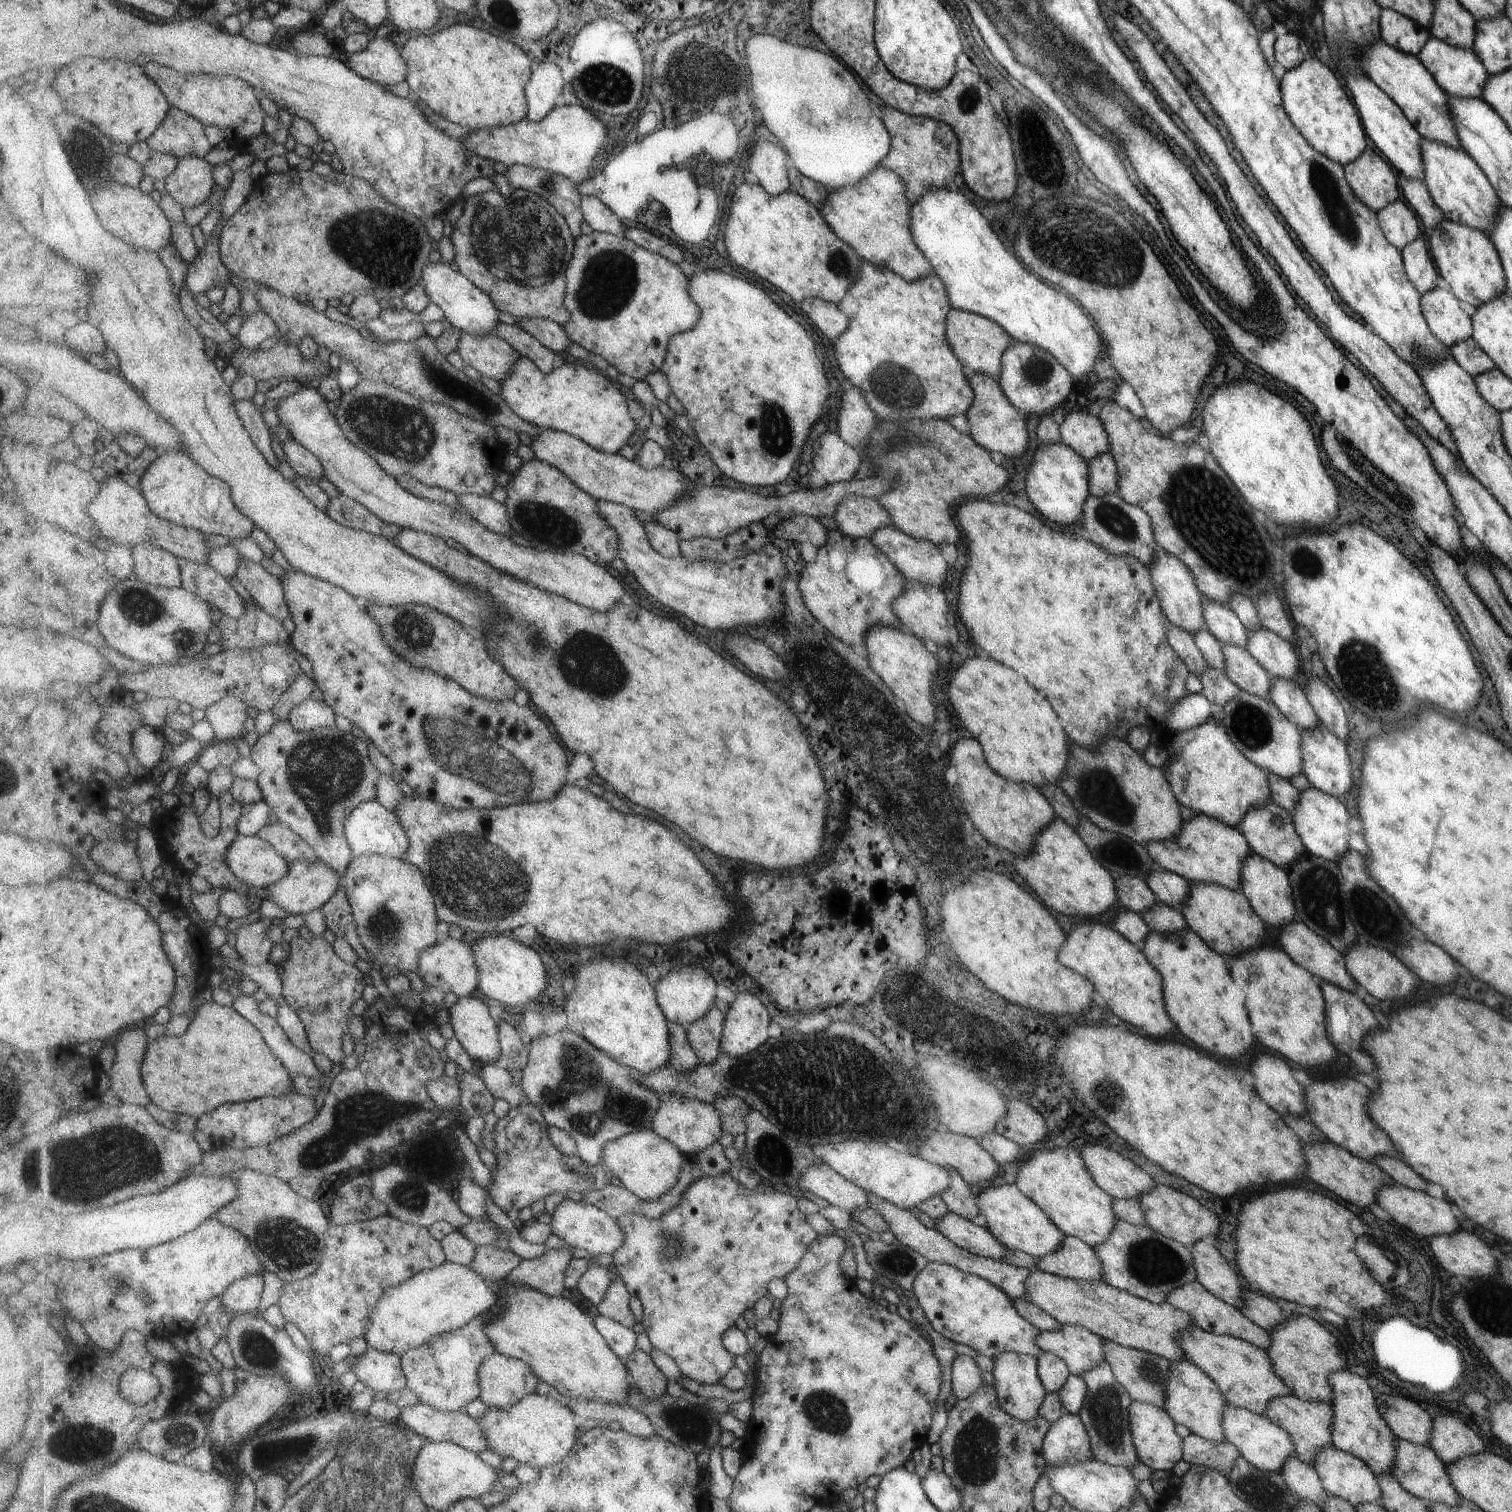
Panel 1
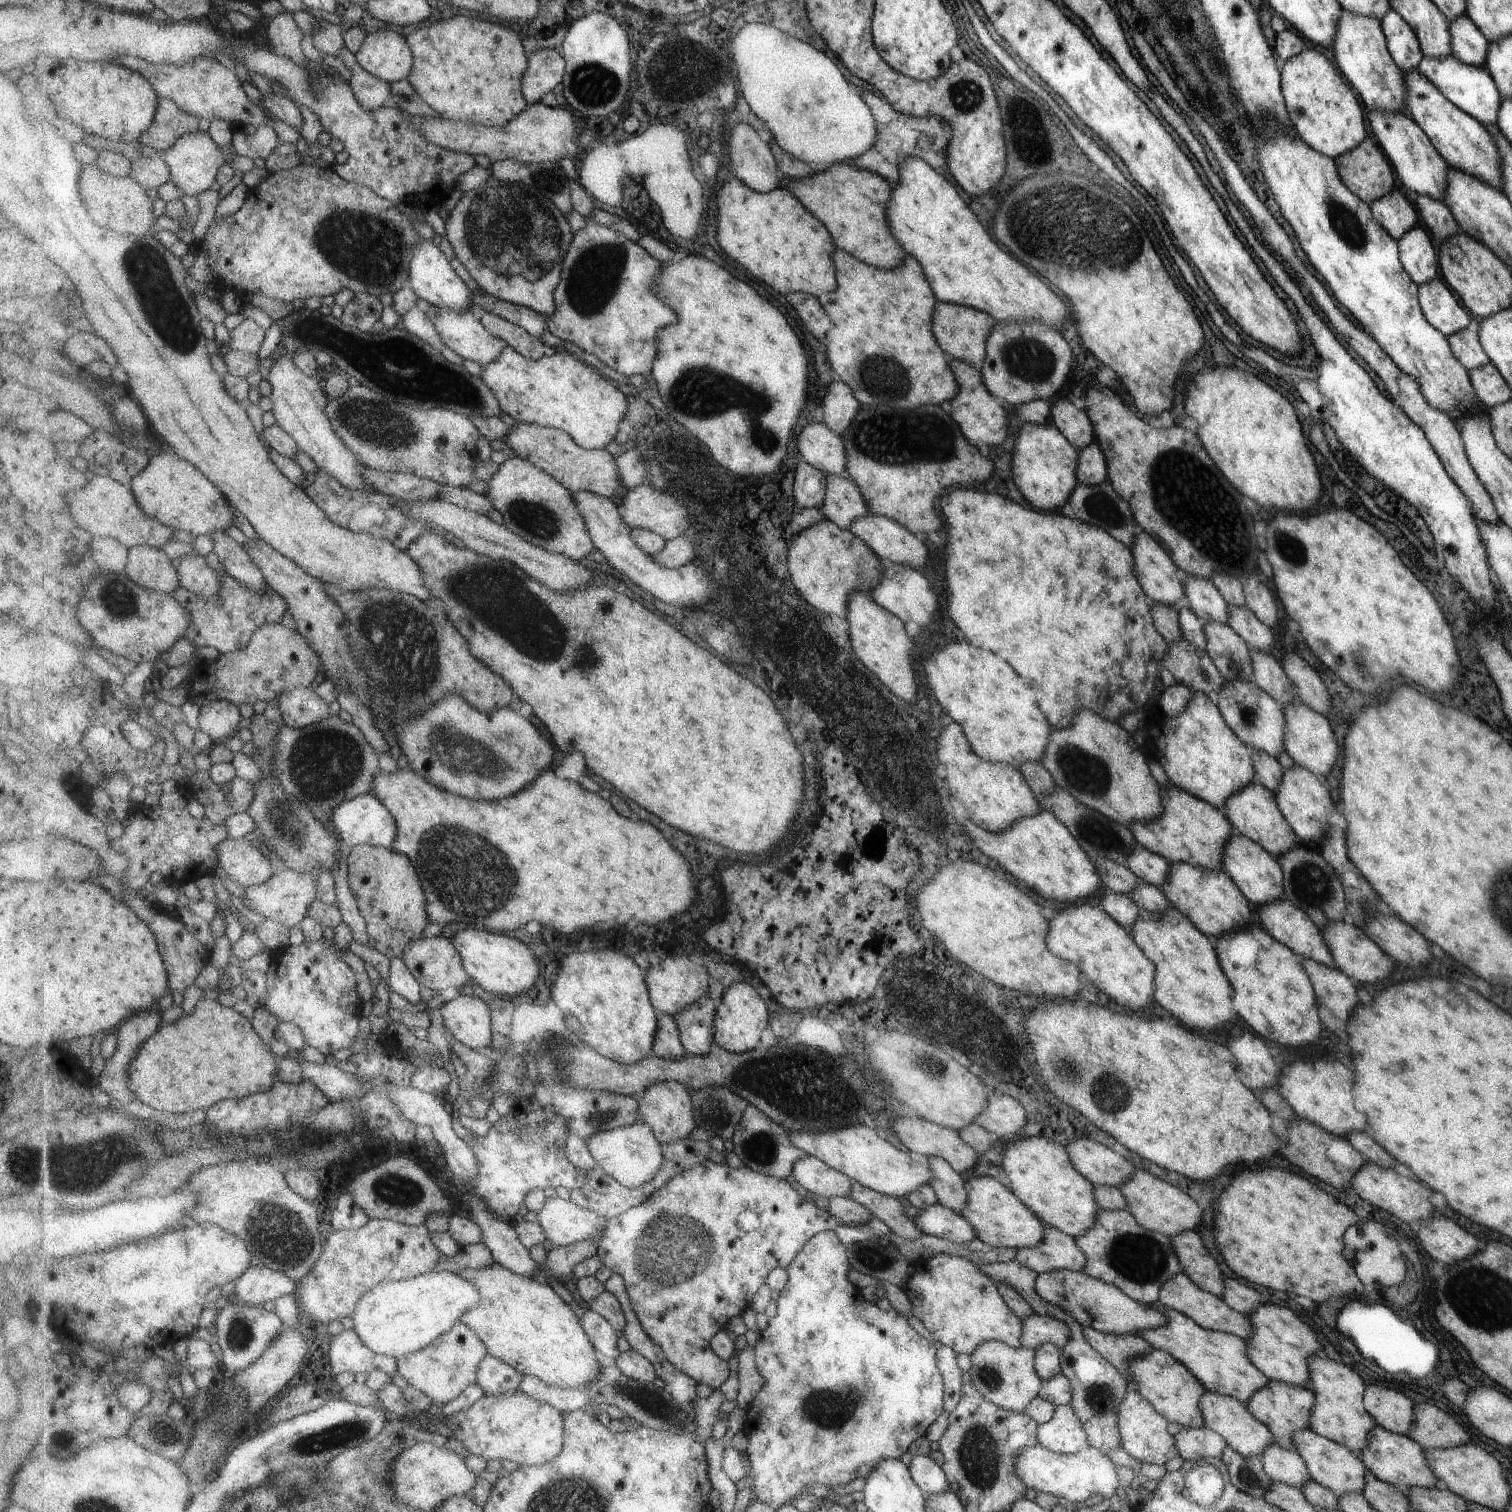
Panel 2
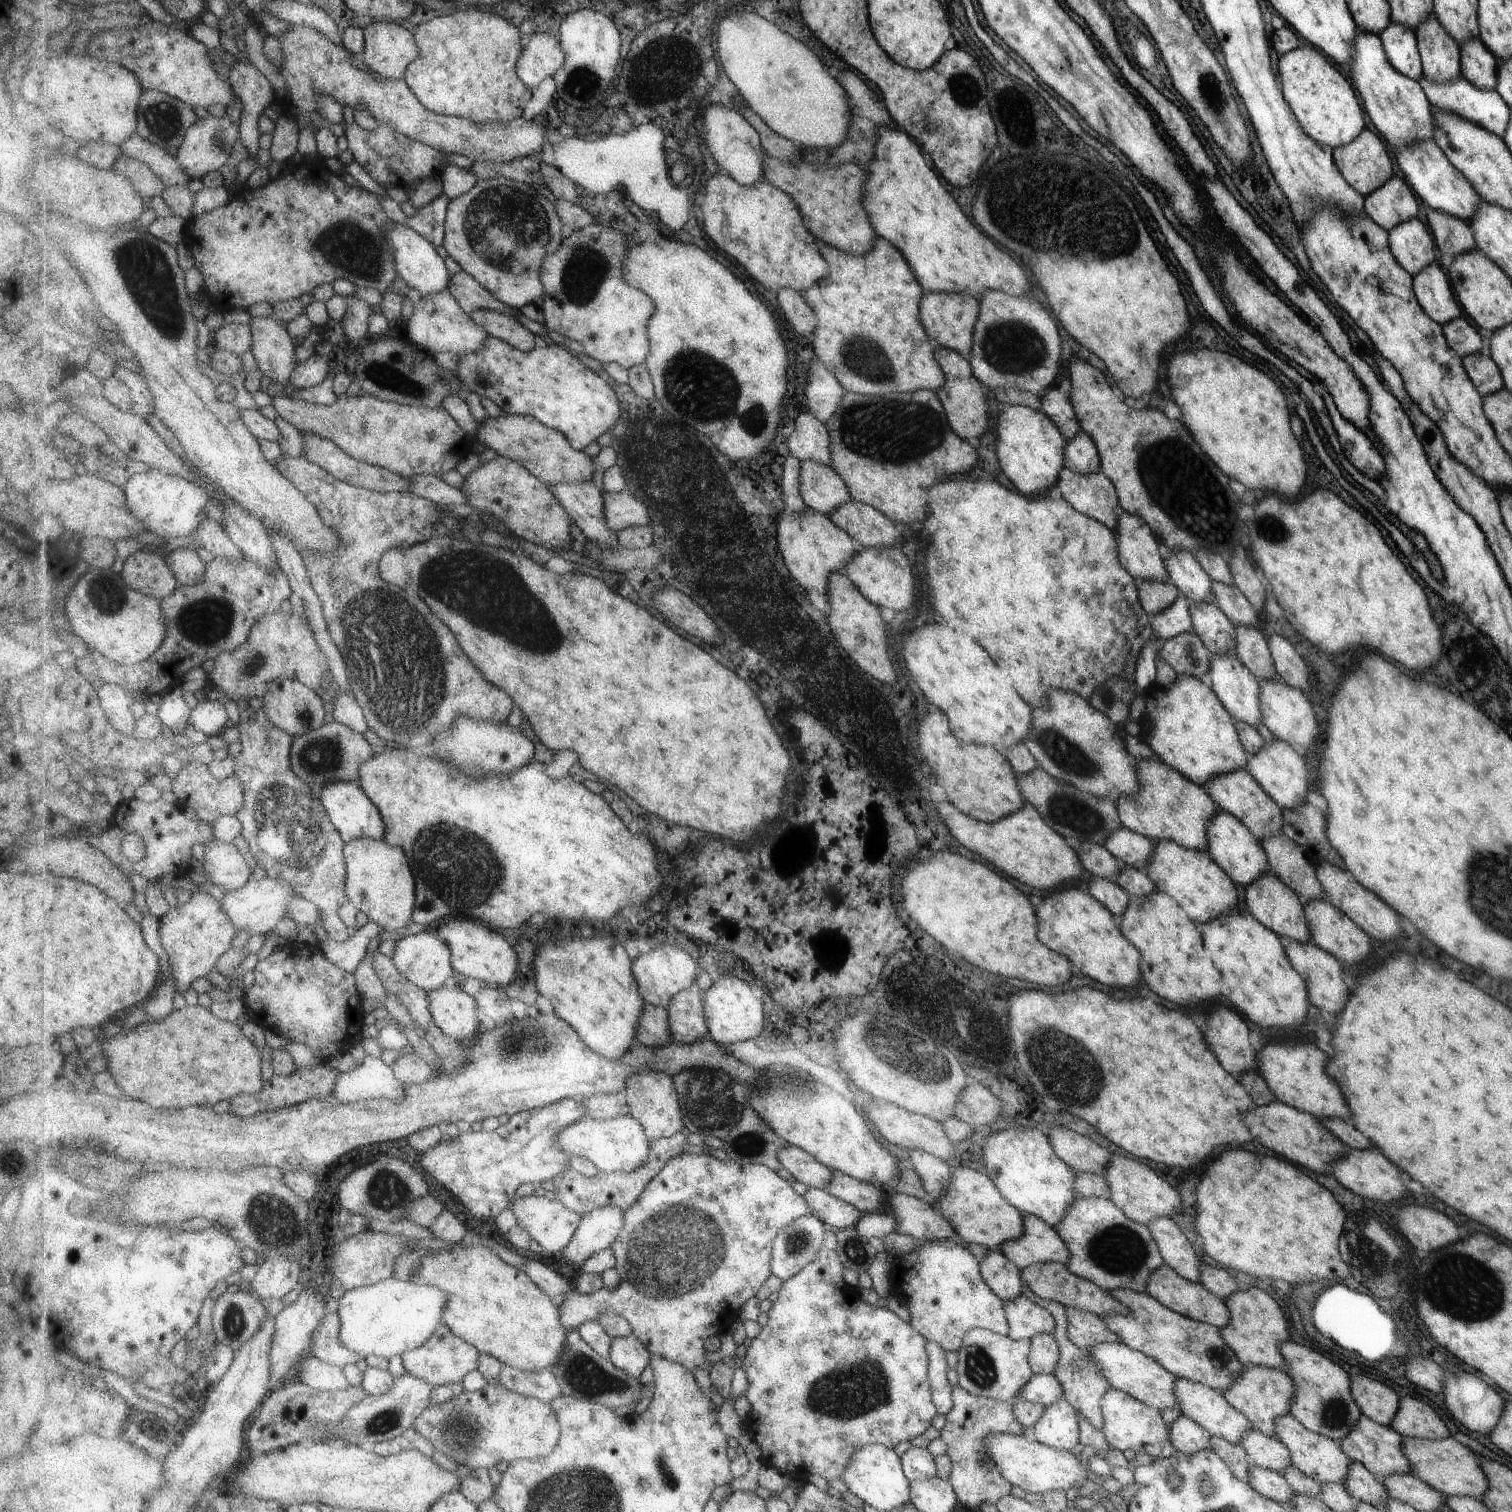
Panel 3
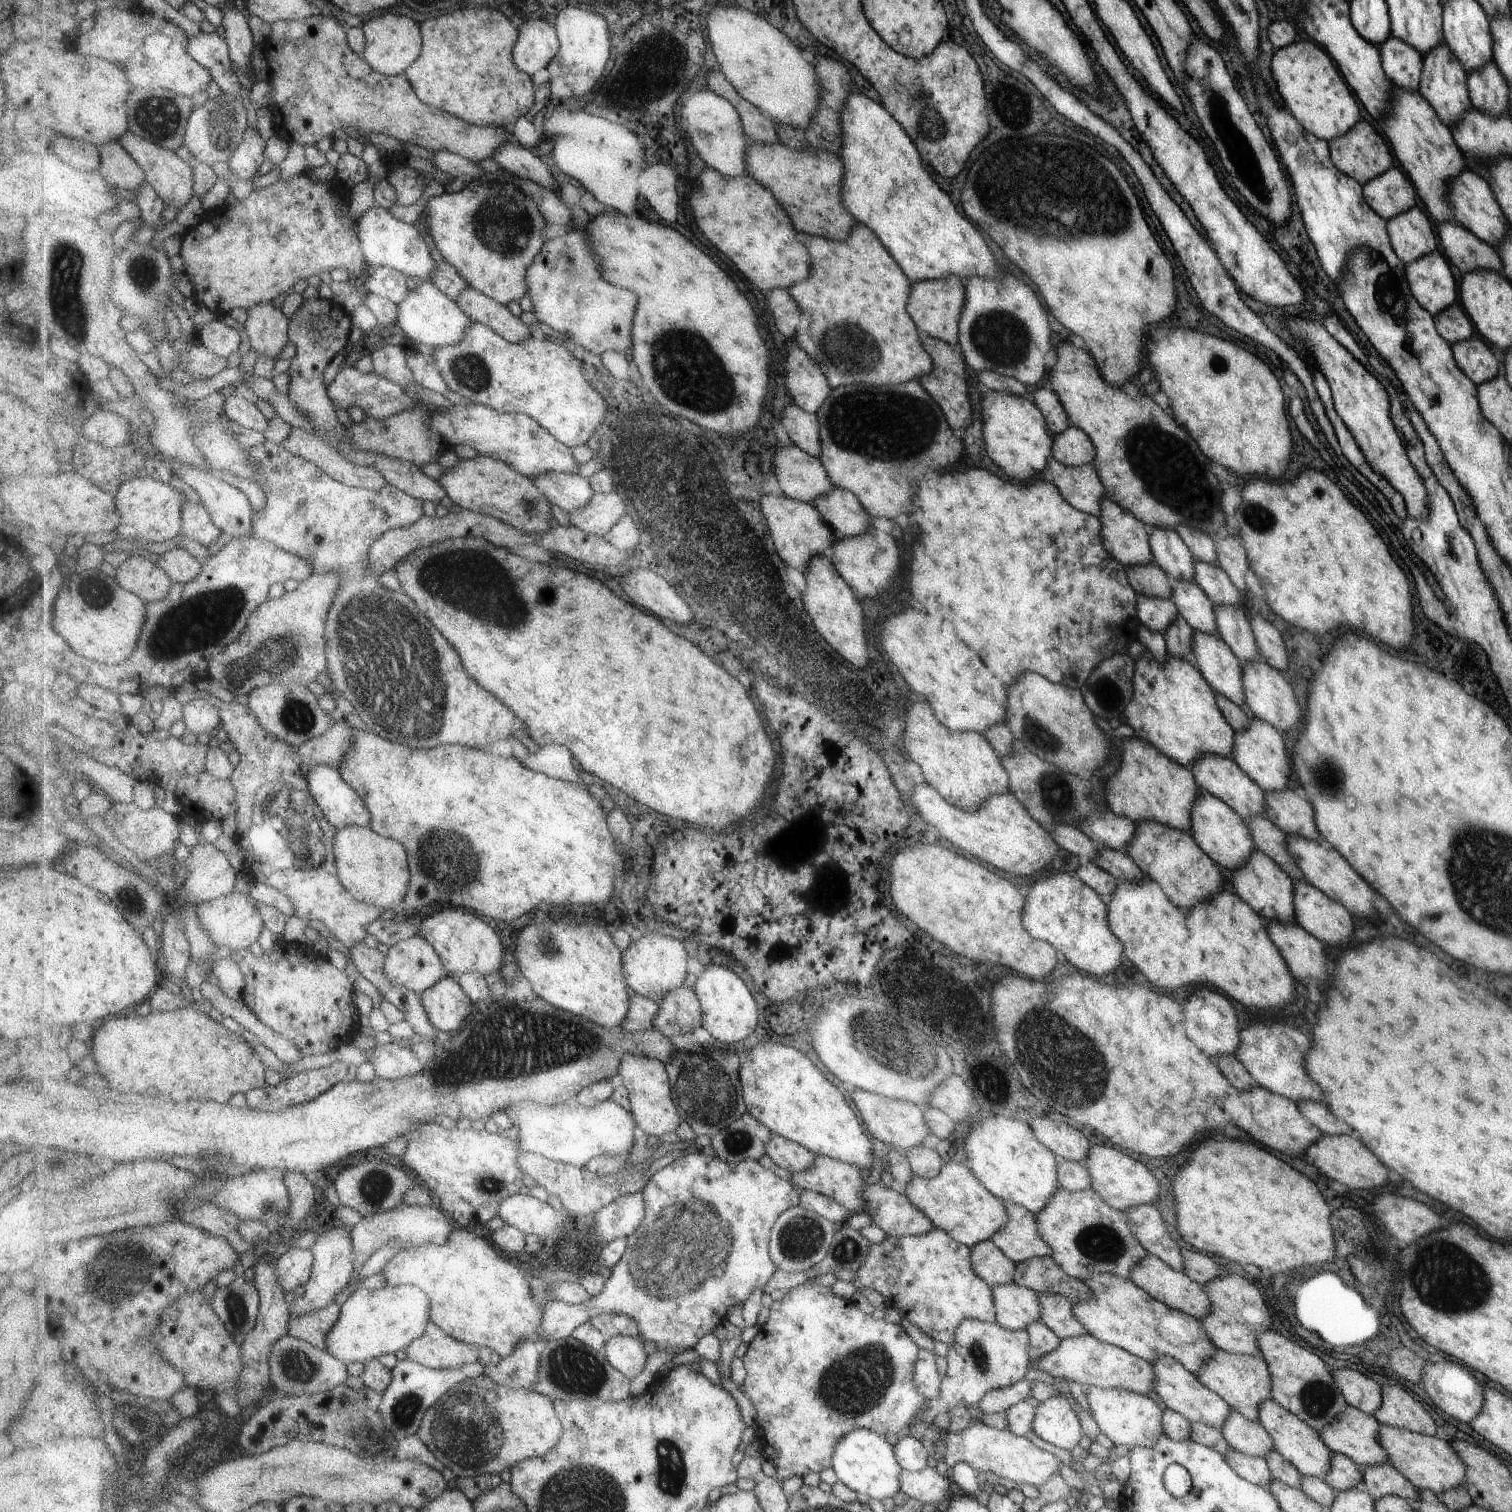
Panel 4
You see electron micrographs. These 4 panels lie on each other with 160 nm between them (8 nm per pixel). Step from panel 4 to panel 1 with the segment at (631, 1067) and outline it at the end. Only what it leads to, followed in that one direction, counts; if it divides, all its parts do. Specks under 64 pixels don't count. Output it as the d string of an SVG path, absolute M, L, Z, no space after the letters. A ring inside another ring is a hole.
M665 1094L661 1097L661 1106L653 1120L653 1129L666 1140L671 1140L686 1156L701 1152L718 1142L723 1134L723 1116L714 1104L705 1104L701 1100L681 1095Z

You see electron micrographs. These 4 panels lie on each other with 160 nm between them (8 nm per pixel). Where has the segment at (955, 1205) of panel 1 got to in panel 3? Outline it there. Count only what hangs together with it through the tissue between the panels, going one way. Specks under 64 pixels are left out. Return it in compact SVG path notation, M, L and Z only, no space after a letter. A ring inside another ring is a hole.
M920 1149L909 1151L908 1155L912 1169L918 1174L922 1188L928 1194L925 1200L935 1202L941 1194L945 1194L947 1186L951 1184L953 1178L951 1168L945 1161Z

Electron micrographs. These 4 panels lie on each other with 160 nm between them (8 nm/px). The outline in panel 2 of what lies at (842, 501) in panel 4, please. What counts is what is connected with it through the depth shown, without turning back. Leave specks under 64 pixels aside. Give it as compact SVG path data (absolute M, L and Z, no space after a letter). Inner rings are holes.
M867 513L855 517L848 530L870 547L881 562L891 561L913 568L923 566L927 556L924 543L889 517Z

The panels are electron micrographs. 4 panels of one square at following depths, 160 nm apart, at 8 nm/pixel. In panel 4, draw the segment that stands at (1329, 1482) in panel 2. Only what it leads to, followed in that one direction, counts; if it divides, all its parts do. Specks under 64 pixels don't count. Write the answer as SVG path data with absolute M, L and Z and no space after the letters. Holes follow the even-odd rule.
M1271 1398L1262 1400L1258 1406L1256 1420L1272 1438L1273 1450L1287 1459L1298 1473L1305 1476L1320 1477L1329 1470L1332 1452L1326 1447L1326 1444L1323 1444L1318 1432L1305 1421L1299 1420L1298 1416L1284 1409L1278 1402Z

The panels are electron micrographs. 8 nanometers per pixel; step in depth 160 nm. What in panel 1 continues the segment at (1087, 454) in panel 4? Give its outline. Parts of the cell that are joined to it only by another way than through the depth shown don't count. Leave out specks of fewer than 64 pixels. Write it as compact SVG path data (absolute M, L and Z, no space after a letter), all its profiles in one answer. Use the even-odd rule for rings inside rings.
M1099 454L1088 462L1090 468L1090 494L1101 498L1105 494L1117 493L1118 489L1118 466L1114 457L1107 454Z

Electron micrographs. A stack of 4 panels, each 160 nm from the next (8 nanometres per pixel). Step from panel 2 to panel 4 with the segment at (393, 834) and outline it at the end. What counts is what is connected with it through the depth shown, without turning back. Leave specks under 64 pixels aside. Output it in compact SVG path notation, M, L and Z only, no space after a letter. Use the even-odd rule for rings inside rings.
M319 764L310 768L306 776L311 794L321 806L324 815L337 828L369 826L371 814L362 796L342 777L340 770Z

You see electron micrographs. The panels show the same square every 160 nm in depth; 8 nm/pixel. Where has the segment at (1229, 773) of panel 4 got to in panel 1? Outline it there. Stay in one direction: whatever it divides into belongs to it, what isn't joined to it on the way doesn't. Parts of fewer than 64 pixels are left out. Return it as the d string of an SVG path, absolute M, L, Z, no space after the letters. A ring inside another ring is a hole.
M1267 800L1259 808L1247 810L1243 820L1239 822L1239 831L1246 837L1247 844L1250 845L1253 853L1263 857L1263 860L1271 862L1277 868L1287 870L1295 860L1299 860L1301 855L1307 854L1306 846L1303 844L1297 830L1295 830L1290 812L1285 812L1272 800Z

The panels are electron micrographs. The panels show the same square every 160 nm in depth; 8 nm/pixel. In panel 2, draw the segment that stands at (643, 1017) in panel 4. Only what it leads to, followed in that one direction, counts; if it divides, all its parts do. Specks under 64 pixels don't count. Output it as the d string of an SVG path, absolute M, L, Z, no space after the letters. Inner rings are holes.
M658 1013L659 1028L652 1054L667 1060L679 1060L688 1054L683 1046L680 1028L673 1015Z

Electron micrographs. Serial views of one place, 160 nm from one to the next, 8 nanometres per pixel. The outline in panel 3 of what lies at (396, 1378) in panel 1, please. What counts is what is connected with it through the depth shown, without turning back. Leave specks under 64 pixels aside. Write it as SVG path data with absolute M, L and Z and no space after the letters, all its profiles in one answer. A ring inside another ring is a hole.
M337 1311L335 1313L329 1312L323 1318L319 1328L311 1336L310 1349L312 1349L311 1352L316 1358L329 1365L341 1367L353 1365L365 1359L359 1352L353 1352L353 1350L345 1348L345 1344L341 1342L342 1326Z

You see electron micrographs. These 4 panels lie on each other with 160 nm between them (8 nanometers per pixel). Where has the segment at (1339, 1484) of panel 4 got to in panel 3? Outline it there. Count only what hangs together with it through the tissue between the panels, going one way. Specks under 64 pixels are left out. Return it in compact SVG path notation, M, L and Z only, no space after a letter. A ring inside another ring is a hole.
M1350 1462L1347 1476L1345 1476L1342 1484L1358 1502L1373 1504L1373 1506L1377 1504L1387 1506L1387 1499L1389 1498L1387 1490L1359 1462Z

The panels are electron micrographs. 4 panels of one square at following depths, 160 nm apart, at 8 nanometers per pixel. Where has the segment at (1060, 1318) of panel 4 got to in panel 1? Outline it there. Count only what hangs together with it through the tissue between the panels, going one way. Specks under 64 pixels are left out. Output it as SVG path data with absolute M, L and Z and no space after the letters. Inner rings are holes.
M1103 1339L1103 1355L1113 1377L1127 1392L1131 1401L1155 1405L1163 1409L1165 1404L1165 1382L1170 1362L1155 1354L1139 1351L1130 1347L1122 1347Z

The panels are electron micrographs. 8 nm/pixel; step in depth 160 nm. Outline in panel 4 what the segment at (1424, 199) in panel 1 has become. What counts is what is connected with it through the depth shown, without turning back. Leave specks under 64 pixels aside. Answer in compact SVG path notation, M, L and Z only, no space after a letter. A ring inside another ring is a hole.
M1457 222L1439 224L1439 240L1442 243L1439 250L1447 255L1447 260L1455 265L1459 274L1476 269L1502 274L1503 260L1490 244L1479 240L1479 237Z

